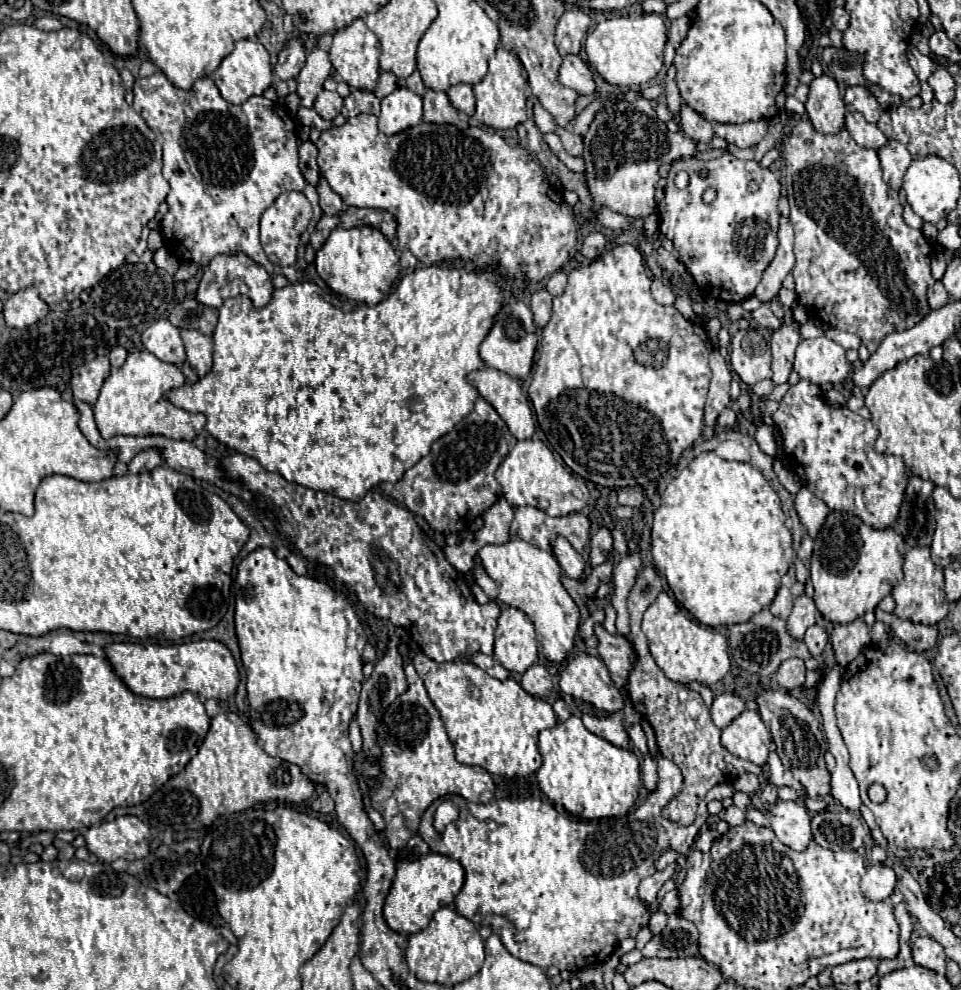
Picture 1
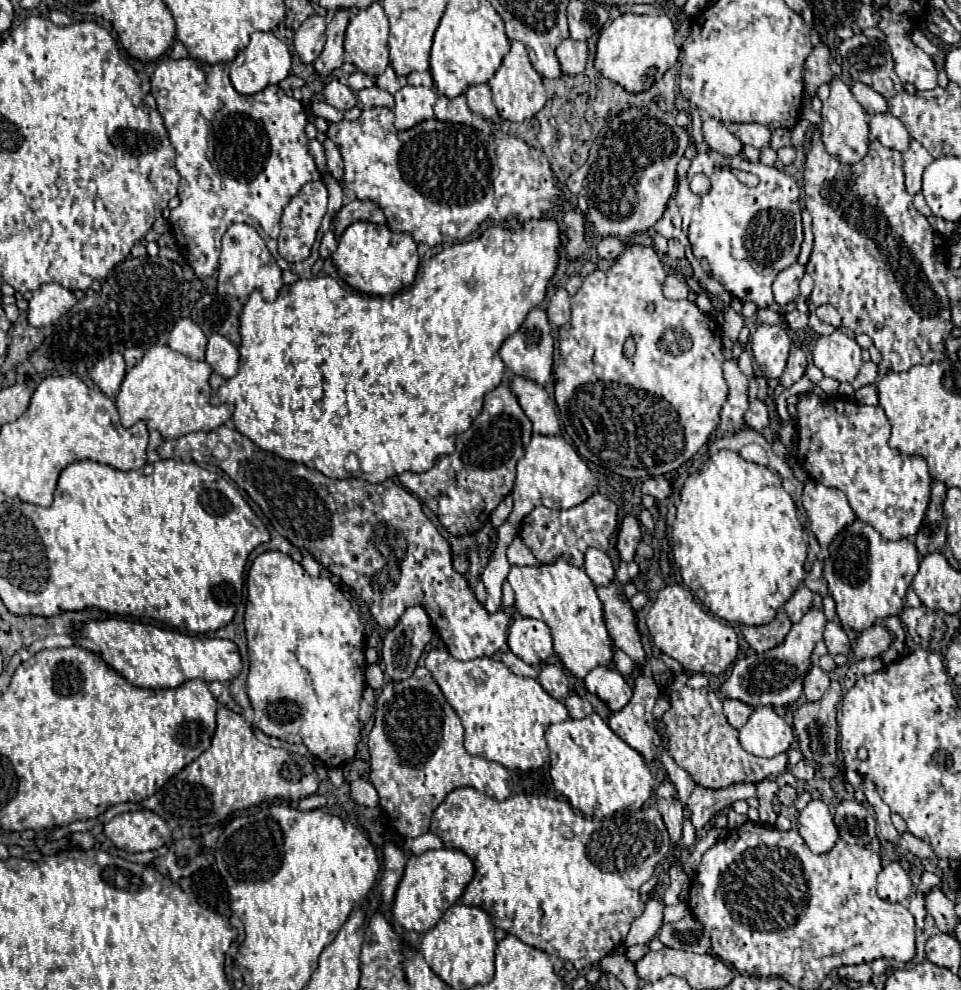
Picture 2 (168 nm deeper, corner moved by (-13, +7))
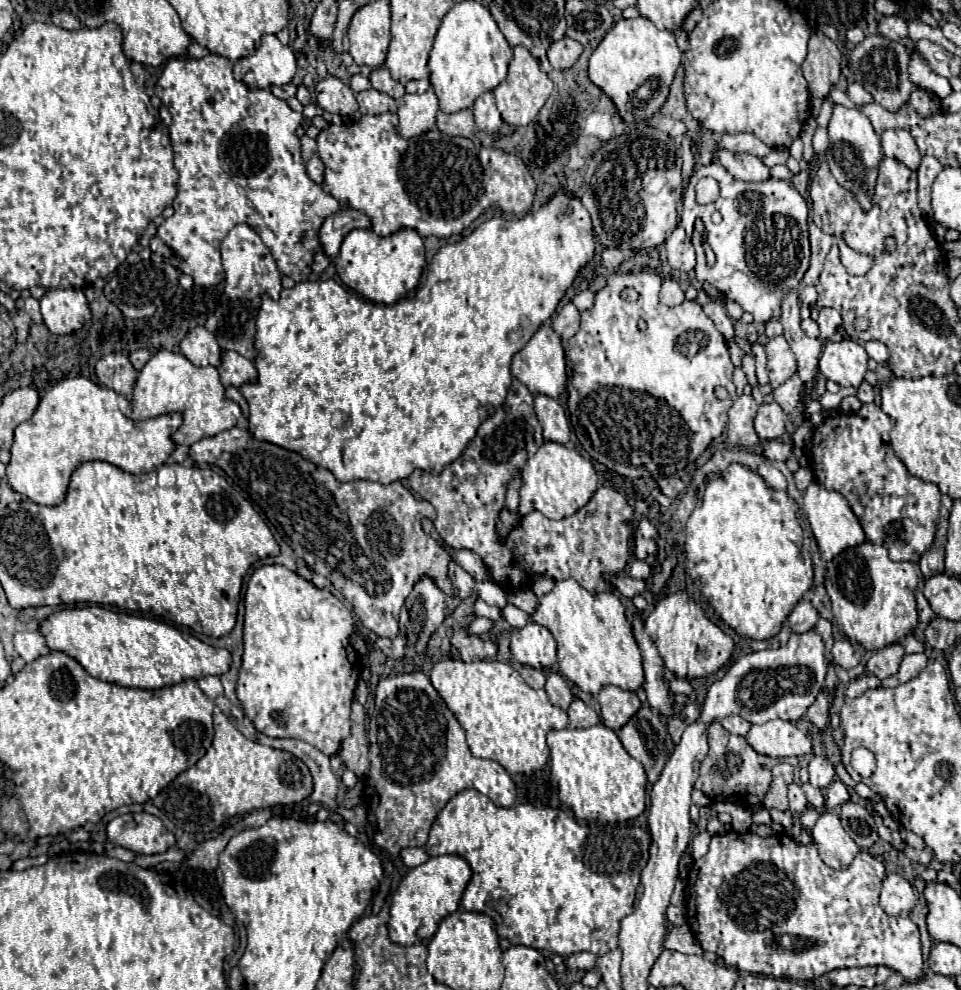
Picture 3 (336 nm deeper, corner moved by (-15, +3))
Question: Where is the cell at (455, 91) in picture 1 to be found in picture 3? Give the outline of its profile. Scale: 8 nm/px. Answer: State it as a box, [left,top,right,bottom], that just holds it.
[472,92,502,134]

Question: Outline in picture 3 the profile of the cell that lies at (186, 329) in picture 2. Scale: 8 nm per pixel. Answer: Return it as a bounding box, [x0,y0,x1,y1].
[180,326,220,366]

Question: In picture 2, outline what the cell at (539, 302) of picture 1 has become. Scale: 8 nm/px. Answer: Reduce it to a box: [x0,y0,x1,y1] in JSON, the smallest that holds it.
[546,288,570,326]

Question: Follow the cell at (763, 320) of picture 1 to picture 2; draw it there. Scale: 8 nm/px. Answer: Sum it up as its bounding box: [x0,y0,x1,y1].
[786,310,808,330]

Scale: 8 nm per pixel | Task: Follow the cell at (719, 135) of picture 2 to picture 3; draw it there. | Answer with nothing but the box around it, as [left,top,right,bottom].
[718,146,770,182]

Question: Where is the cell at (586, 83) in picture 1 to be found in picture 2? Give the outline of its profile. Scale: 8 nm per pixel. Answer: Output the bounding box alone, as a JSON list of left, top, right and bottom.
[556,38,588,74]

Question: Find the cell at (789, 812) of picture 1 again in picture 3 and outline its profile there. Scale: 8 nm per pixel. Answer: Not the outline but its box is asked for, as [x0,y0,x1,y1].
[810,812,860,870]

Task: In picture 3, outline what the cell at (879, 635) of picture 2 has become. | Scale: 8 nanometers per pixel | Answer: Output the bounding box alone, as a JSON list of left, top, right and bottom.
[866,642,904,680]

